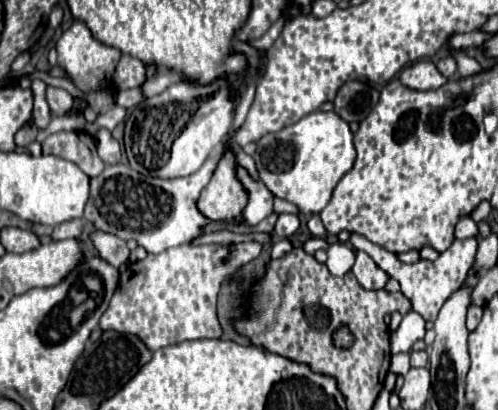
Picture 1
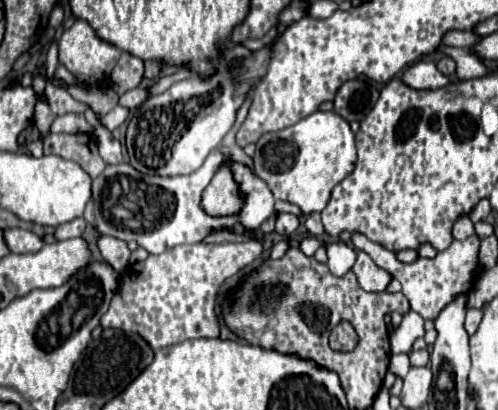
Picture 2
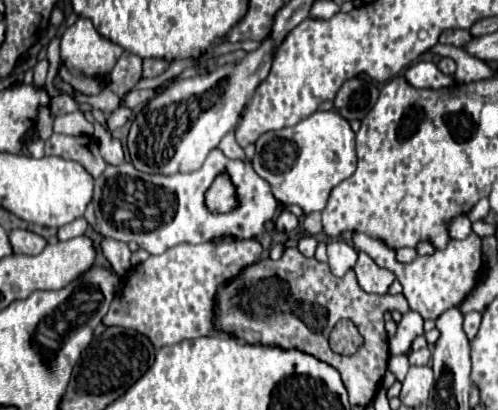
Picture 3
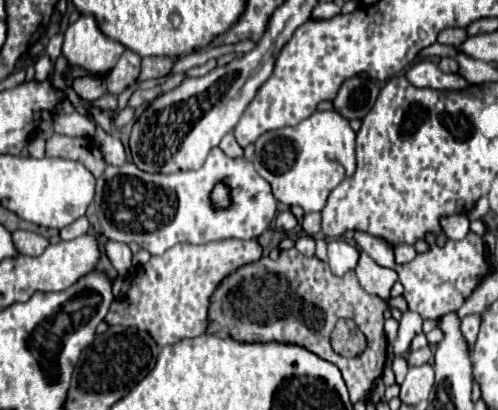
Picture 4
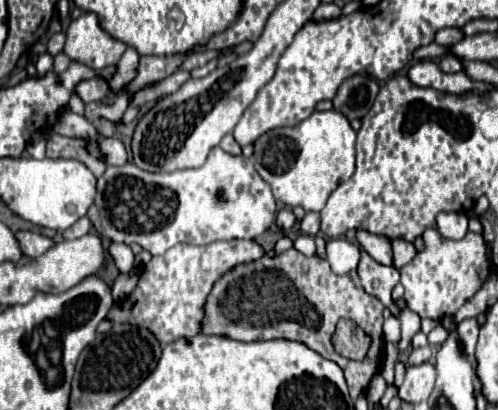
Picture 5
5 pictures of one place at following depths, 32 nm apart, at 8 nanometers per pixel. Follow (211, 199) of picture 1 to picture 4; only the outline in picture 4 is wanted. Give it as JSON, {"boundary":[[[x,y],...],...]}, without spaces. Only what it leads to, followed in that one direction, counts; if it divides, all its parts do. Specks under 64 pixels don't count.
{"boundary":[[[218,184],[216,188],[214,188],[214,192],[212,192],[212,202],[216,204],[216,206],[228,206],[228,188],[226,186],[222,186],[222,184]]]}

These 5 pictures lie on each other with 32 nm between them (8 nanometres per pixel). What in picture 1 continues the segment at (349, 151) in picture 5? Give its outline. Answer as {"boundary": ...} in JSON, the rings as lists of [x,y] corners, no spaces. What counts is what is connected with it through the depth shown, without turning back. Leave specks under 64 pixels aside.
{"boundary":[[[316,110],[304,116],[300,122],[282,128],[280,132],[266,134],[258,140],[254,154],[256,170],[268,190],[282,200],[288,200],[300,208],[302,214],[322,212],[330,202],[334,186],[346,172],[352,170],[356,160],[354,136],[348,122],[340,120],[336,112]]]}

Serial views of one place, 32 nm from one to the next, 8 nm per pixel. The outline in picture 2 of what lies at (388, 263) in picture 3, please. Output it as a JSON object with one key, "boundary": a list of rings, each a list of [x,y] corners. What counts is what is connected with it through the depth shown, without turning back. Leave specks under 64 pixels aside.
{"boundary":[[[352,234],[352,244],[356,250],[366,252],[380,268],[388,270],[402,284],[402,294],[408,298],[410,308],[418,312],[424,320],[436,320],[436,316],[460,294],[468,294],[476,282],[480,260],[480,238],[476,234],[466,240],[454,240],[446,250],[438,252],[434,258],[418,258],[412,264],[402,264],[396,260],[395,252],[384,248],[378,242],[368,240],[364,234]]]}

